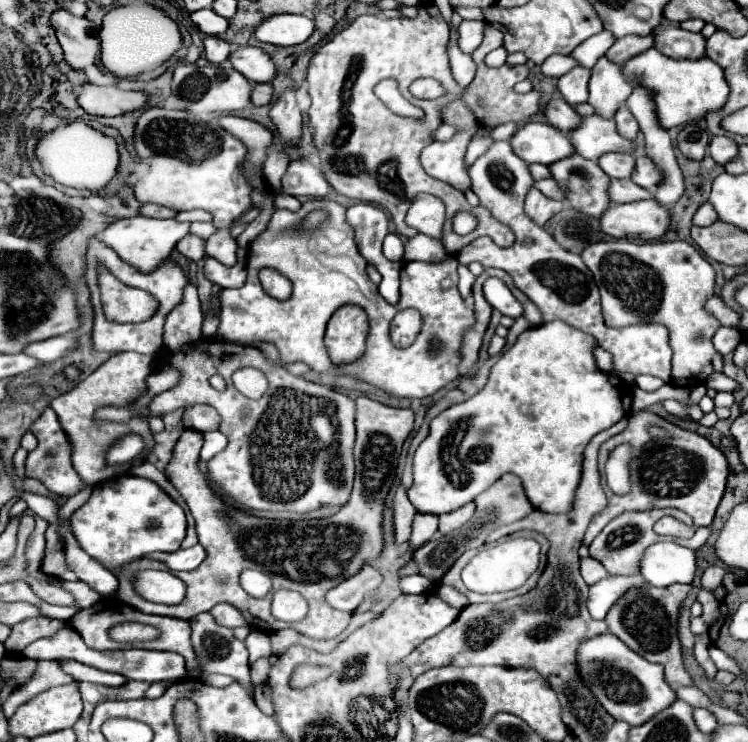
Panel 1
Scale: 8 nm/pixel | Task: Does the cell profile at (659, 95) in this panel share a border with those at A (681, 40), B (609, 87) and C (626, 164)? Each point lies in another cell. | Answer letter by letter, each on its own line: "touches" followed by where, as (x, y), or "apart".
A: touches (676, 58)
B: touches (624, 74)
C: apart

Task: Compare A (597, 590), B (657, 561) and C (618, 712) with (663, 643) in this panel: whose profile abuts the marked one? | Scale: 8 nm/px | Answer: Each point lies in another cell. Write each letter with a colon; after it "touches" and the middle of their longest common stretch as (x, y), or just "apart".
A: touches (621, 597)
B: touches (667, 586)
C: touches (643, 657)

